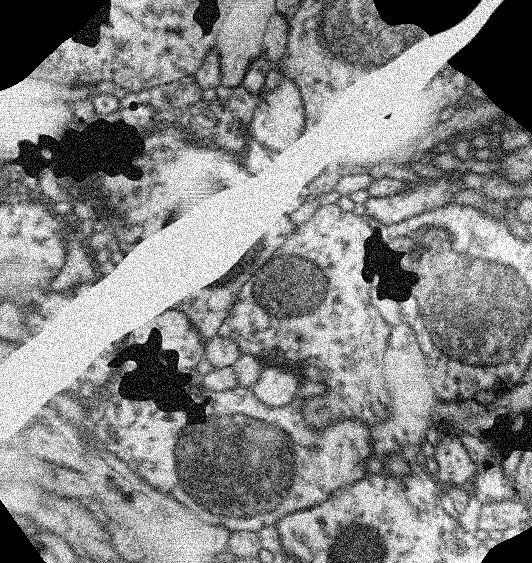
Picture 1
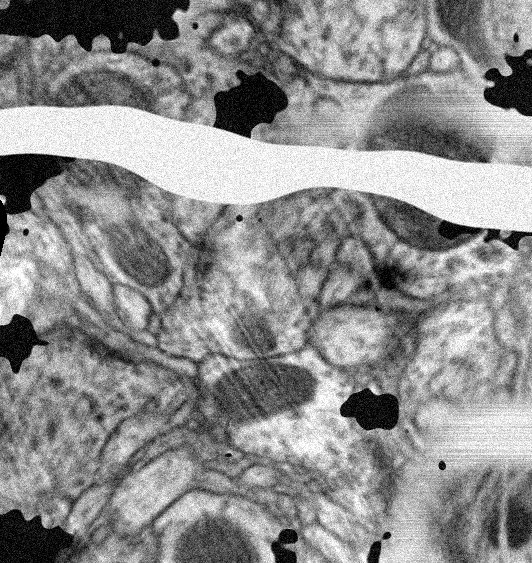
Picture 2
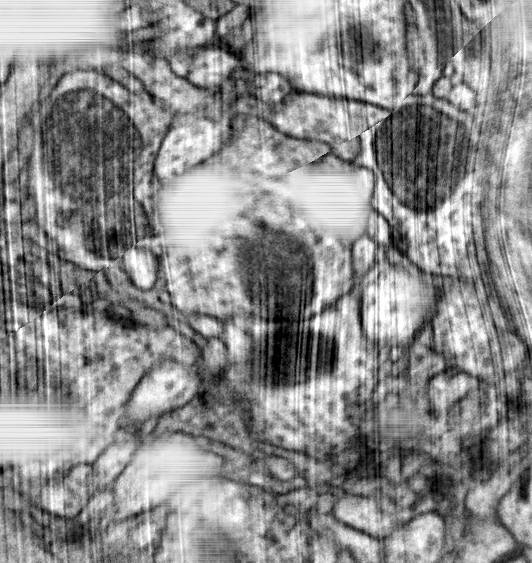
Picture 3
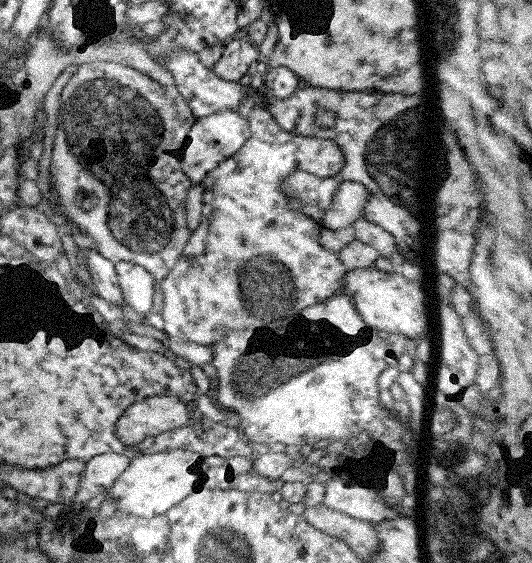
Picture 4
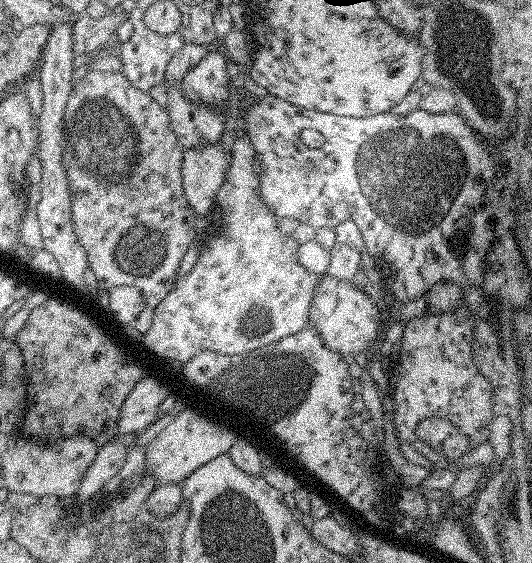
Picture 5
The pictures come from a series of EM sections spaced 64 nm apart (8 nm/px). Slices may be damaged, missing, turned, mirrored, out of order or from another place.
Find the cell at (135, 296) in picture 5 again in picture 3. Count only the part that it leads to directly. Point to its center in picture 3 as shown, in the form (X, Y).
(140, 266)

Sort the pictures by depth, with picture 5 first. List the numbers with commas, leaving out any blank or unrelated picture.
5, 2, 4, 3, 1

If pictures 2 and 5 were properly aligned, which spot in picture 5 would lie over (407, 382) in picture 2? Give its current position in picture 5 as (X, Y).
(403, 393)

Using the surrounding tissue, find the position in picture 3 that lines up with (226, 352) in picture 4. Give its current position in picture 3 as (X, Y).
(234, 331)

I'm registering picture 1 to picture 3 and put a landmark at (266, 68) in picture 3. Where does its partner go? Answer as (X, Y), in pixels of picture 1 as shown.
(411, 484)

